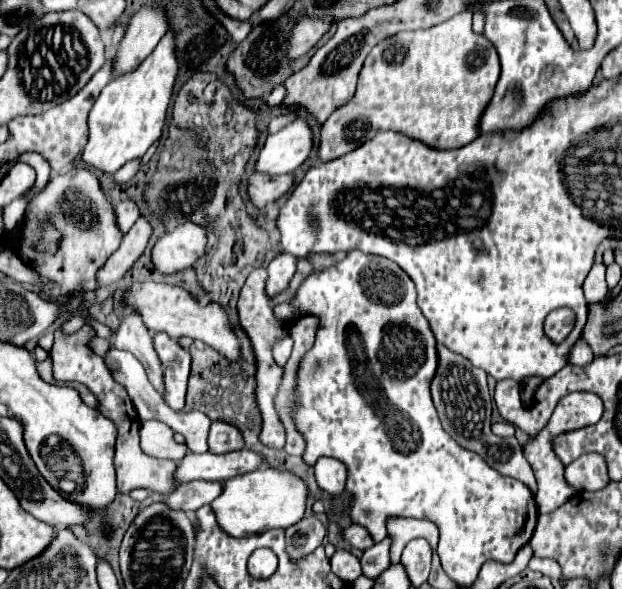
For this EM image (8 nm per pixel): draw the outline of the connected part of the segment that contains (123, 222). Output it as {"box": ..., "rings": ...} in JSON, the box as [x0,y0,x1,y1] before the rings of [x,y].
{"box":[116,200,140,234],"rings":[[[124,200],[124,202],[120,202],[116,206],[116,220],[118,220],[118,226],[120,226],[120,230],[124,234],[132,228],[132,224],[138,218],[140,218],[140,208],[138,208],[138,204],[134,200]]]}

